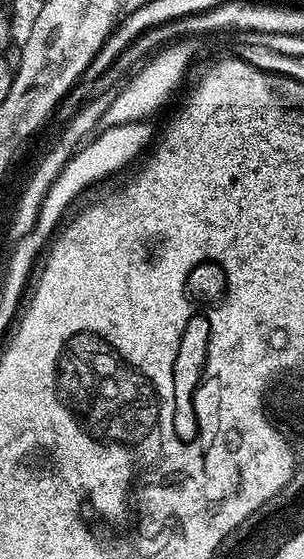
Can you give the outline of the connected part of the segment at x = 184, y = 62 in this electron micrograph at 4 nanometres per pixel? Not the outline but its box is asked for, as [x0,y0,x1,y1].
[92,35,211,136]

